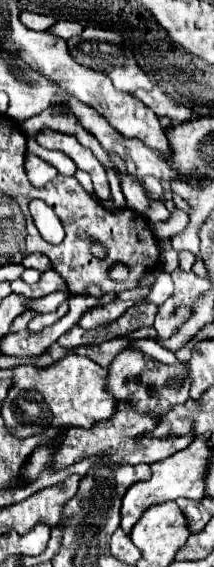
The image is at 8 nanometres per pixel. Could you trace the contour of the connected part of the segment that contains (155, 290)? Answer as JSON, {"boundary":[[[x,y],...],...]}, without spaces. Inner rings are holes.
{"boundary":[[[158,272],[156,274],[156,282],[152,284],[152,290],[148,294],[148,302],[160,306],[164,300],[168,300],[168,296],[172,294],[172,278],[168,272]]]}

